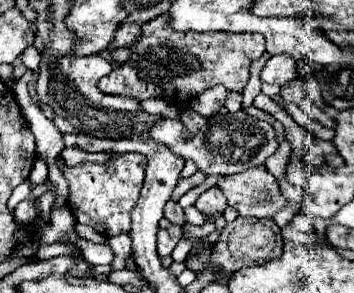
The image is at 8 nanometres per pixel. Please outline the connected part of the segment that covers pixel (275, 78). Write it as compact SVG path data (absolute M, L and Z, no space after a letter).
M280 53L268 59L268 63L262 69L262 81L264 83L286 83L298 75L296 71L296 59L290 57L288 53Z

